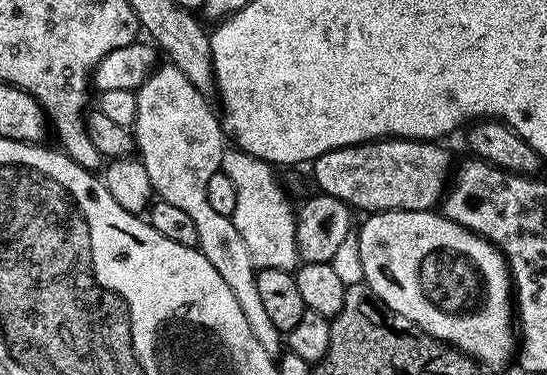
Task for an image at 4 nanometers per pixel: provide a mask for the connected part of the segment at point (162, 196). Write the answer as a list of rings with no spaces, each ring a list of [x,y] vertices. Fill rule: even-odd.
[[[171,63],[155,68],[135,95],[138,115],[134,126],[134,145],[149,175],[153,194],[159,200],[174,203],[174,207],[190,215],[198,231],[200,253],[210,259],[210,267],[214,267],[214,271],[226,279],[226,287],[234,291],[234,299],[238,299],[238,307],[242,307],[242,315],[246,315],[246,324],[266,355],[279,358],[282,335],[262,304],[262,294],[256,282],[257,268],[250,259],[250,251],[242,235],[238,235],[238,227],[234,227],[231,217],[218,215],[218,211],[210,207],[210,199],[206,199],[206,182],[220,172],[226,148],[226,129],[217,110],[215,113],[208,106],[205,94],[199,93],[194,83],[190,83],[190,79],[186,79],[186,75],[182,75],[182,71]]]

